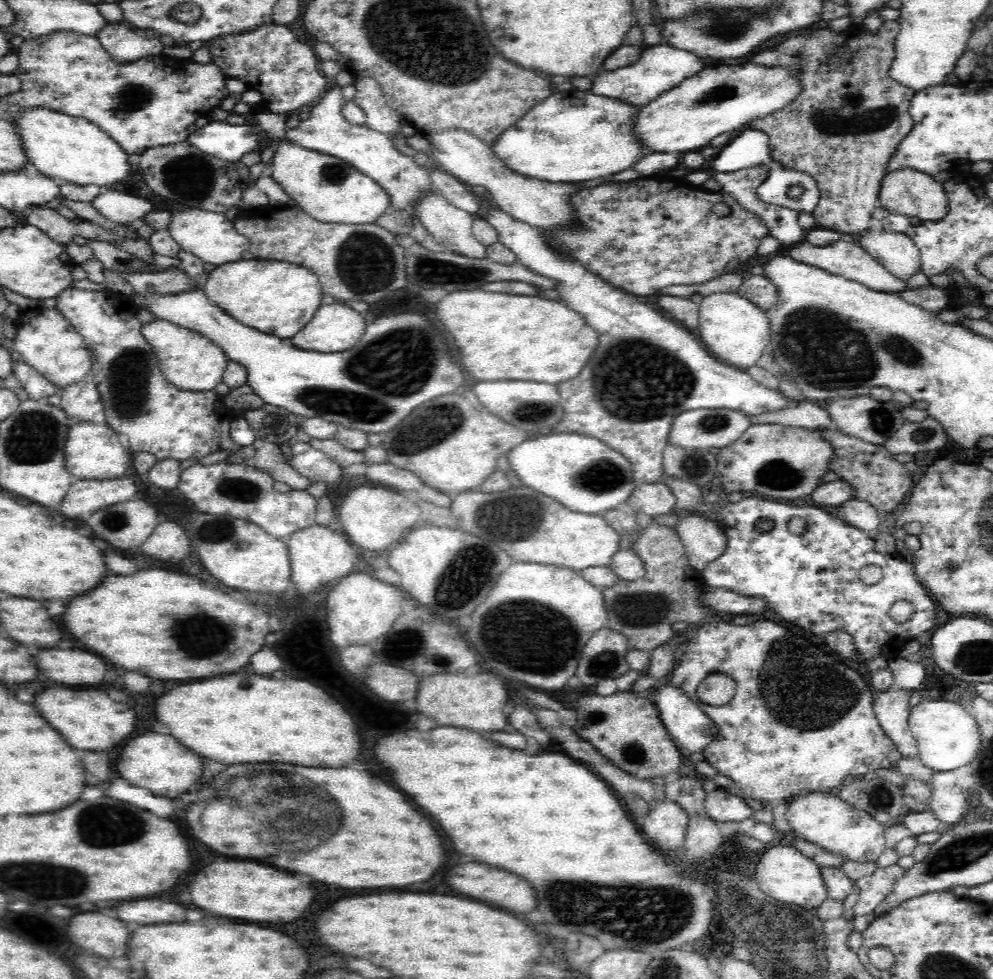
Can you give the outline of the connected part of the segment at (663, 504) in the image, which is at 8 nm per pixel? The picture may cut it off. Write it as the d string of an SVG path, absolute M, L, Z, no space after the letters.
M666 483L637 485L626 503L632 507L634 512L643 512L646 515L667 515L672 511L676 497Z

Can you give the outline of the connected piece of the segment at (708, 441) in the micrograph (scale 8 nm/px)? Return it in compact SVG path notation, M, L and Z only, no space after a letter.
M725 408L696 409L682 412L670 424L668 443L689 449L722 448L736 442L751 425L750 416L737 410Z

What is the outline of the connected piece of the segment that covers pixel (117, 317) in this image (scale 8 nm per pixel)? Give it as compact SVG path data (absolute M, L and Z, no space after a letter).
M72 287L66 288L61 295L56 296L56 300L54 308L83 336L86 348L90 349L93 356L89 378L96 383L100 393L108 426L117 433L128 436L130 448L134 452L143 450L156 456L157 461L171 458L179 460L184 465L194 459L202 459L211 452L240 452L242 446L234 444L229 435L230 423L238 414L226 407L222 395L214 390L183 391L165 378L159 358L141 333L143 324L135 315L138 308L134 306L129 295L110 290L90 291Z

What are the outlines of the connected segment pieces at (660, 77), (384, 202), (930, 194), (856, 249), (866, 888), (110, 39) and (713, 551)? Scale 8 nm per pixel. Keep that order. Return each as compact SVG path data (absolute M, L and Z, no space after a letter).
M658 45L656 48L644 50L642 58L630 68L620 68L620 70L622 72L599 72L600 76L596 77L588 91L598 96L621 99L621 102L640 108L663 92L677 87L683 80L698 74L702 70L702 60L687 50Z
M289 140L271 157L271 177L306 215L320 223L372 224L391 207L390 195L369 176L340 158L302 148Z
M903 168L897 171L887 172L882 179L879 190L879 203L891 214L902 214L908 217L918 217L920 221L938 221L948 212L948 200L943 183L918 169Z
M802 241L791 247L789 257L810 267L822 269L830 275L844 277L844 279L852 280L854 283L862 284L872 291L899 295L899 293L907 290L907 282L903 278L898 278L894 273L889 272L879 264L878 260L874 259L874 256L861 248L859 243L840 241L832 244L832 246L818 247Z
M897 864L880 866L870 876L863 876L855 883L860 889L855 904L856 914L872 913L872 910L888 896L893 882L905 873L905 869Z
M108 23L101 32L98 40L114 62L130 63L144 56L162 54L163 45L159 38L148 38L146 30L130 30L120 23Z
M692 514L681 518L673 529L683 544L690 566L699 574L726 548L726 536L718 525L701 516Z

